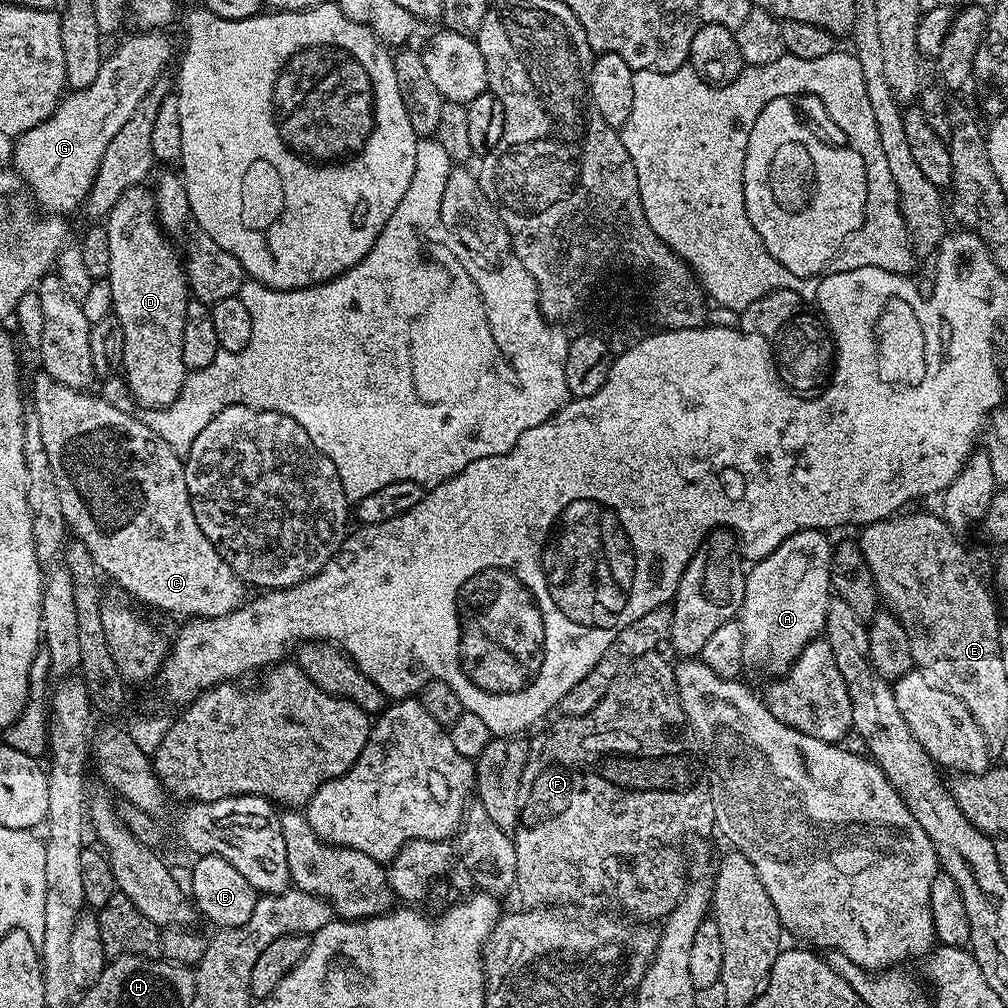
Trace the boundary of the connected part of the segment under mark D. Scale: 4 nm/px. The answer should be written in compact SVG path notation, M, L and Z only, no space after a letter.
M137 186L126 190L109 210L106 227L110 238L110 270L107 279L113 295L112 311L122 322L124 335L124 362L122 376L128 379L132 396L141 404L141 409L166 408L178 398L184 385L186 369L182 358L182 334L186 306L190 299L185 265L176 257L169 237L156 217L156 197L147 187Z

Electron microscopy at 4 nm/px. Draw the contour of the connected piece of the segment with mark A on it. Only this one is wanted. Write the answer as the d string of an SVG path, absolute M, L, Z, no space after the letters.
M819 528L794 533L774 554L755 561L744 577L744 600L740 604L738 619L742 626L742 658L744 668L757 668L767 678L779 678L791 668L802 650L811 640L823 633L824 619L828 613L828 602L832 592L832 549L829 533Z

